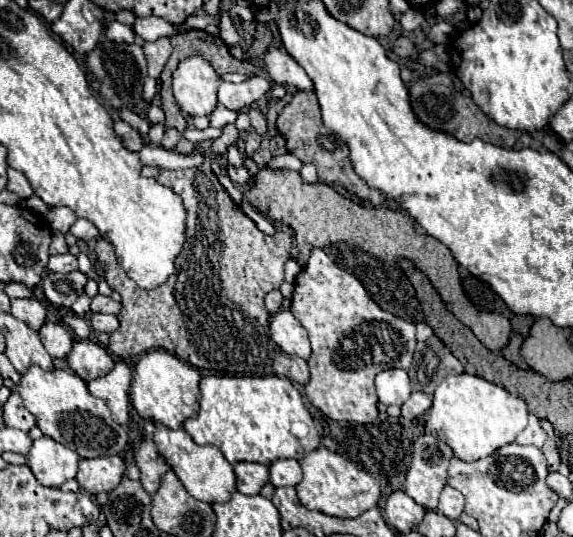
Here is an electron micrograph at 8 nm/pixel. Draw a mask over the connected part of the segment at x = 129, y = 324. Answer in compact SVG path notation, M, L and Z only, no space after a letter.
M210 159L192 169L162 169L156 181L170 187L184 201L188 213L184 249L178 255L174 275L158 289L146 291L118 265L114 247L98 239L96 255L104 265L104 277L122 297L120 327L110 335L108 351L128 359L160 347L198 369L220 371L212 375L266 377L276 373L304 385L310 377L308 363L282 353L274 343L270 345L270 313L264 307L264 295L278 289L284 281L284 263L290 257L292 237L284 231L278 231L274 237L264 235L218 183Z

